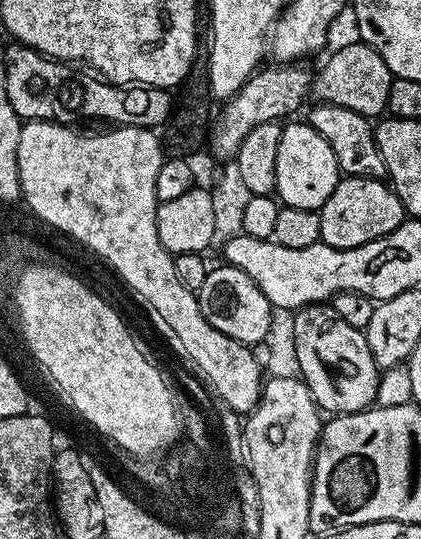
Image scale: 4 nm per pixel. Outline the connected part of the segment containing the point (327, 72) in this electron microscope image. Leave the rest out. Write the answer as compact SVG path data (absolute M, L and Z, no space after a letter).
M354 42L345 44L321 69L316 69L313 77L312 95L322 104L343 106L370 118L377 118L388 109L389 95L395 77L393 71L379 58L379 54L369 44Z

